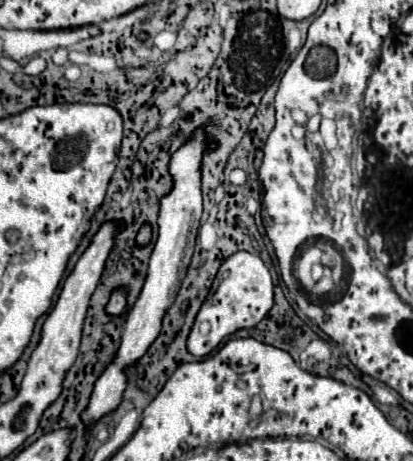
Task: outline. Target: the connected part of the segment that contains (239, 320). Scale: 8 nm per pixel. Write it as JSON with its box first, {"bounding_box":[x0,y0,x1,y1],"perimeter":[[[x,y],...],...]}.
{"bounding_box":[187,252,273,358],"perimeter":[[[249,252],[233,254],[221,264],[215,276],[213,288],[195,318],[193,330],[187,340],[187,350],[195,358],[209,356],[233,332],[257,326],[261,318],[265,318],[265,314],[271,310],[271,306],[273,306],[273,282],[269,268],[263,264],[259,256],[253,256]]]}

